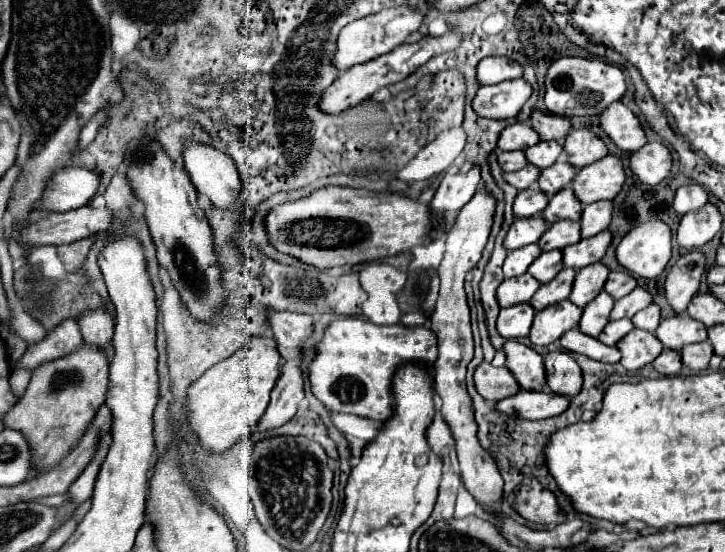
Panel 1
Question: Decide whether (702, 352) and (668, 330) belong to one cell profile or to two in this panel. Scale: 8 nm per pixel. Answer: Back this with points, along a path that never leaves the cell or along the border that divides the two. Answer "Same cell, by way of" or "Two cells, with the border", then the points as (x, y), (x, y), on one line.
Two cells, with the border (680, 351), (681, 349), (685, 348), (685, 345), (693, 345), (708, 340)

